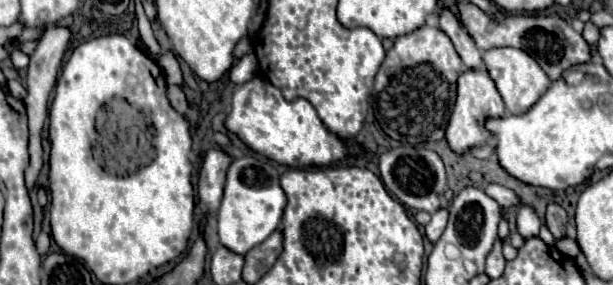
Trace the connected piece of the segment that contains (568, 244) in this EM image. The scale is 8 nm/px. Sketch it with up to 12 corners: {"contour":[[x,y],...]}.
{"contour":[[569,236],[555,240],[555,248],[575,258],[579,246]]}

